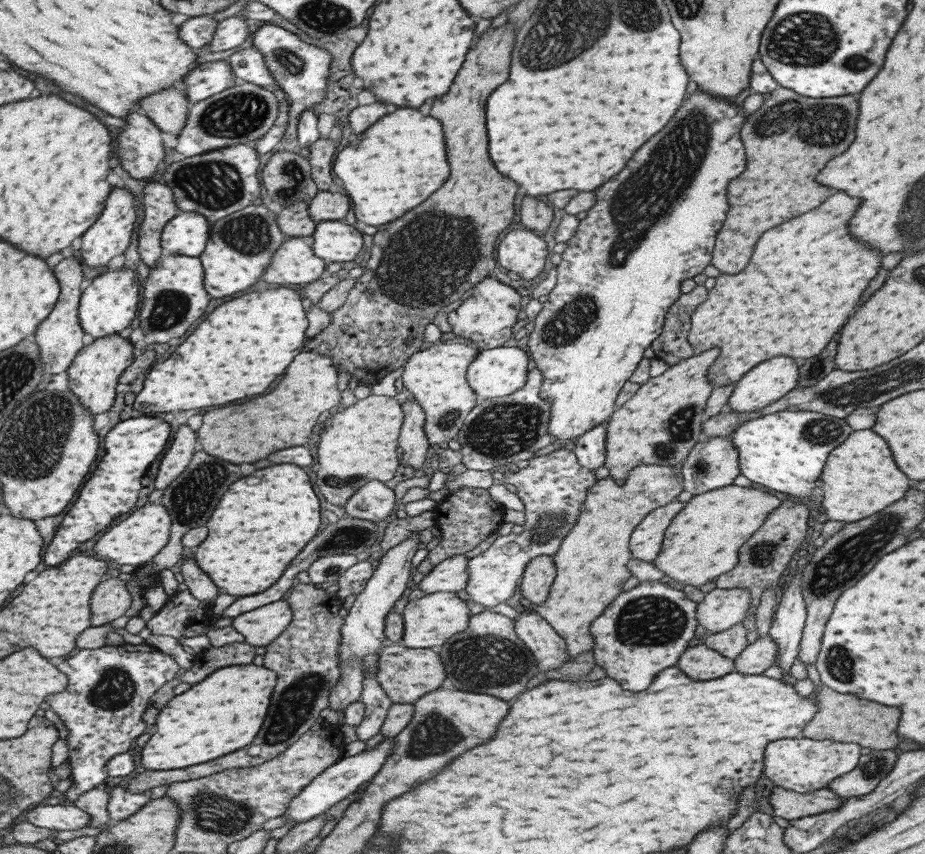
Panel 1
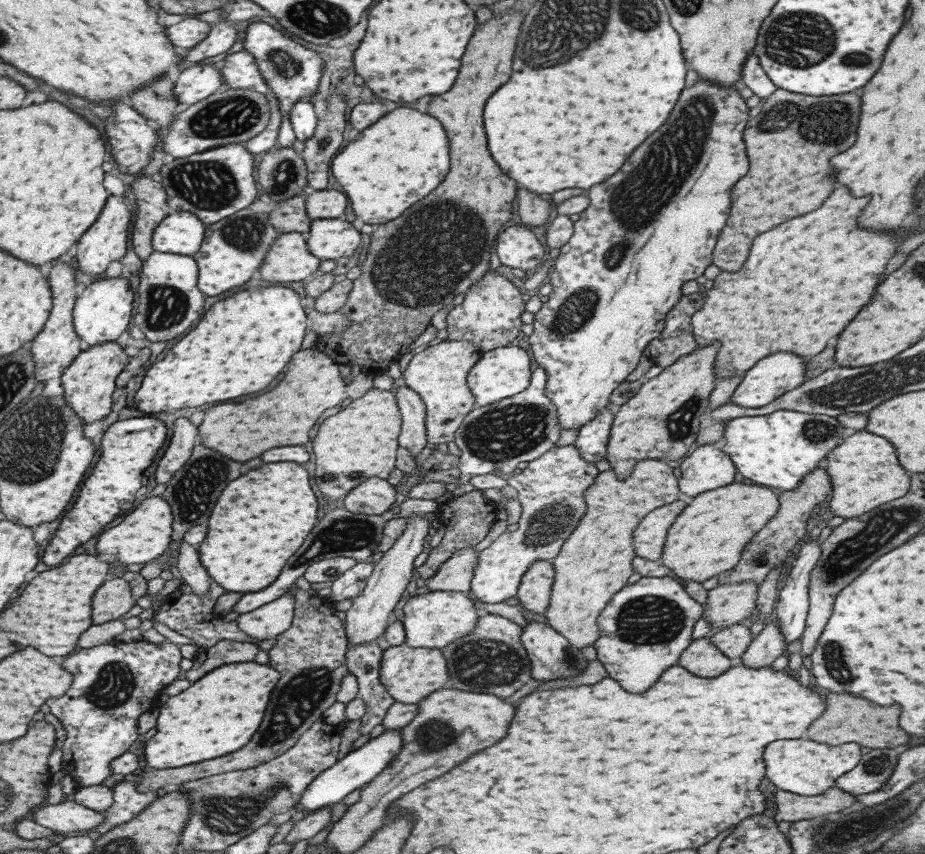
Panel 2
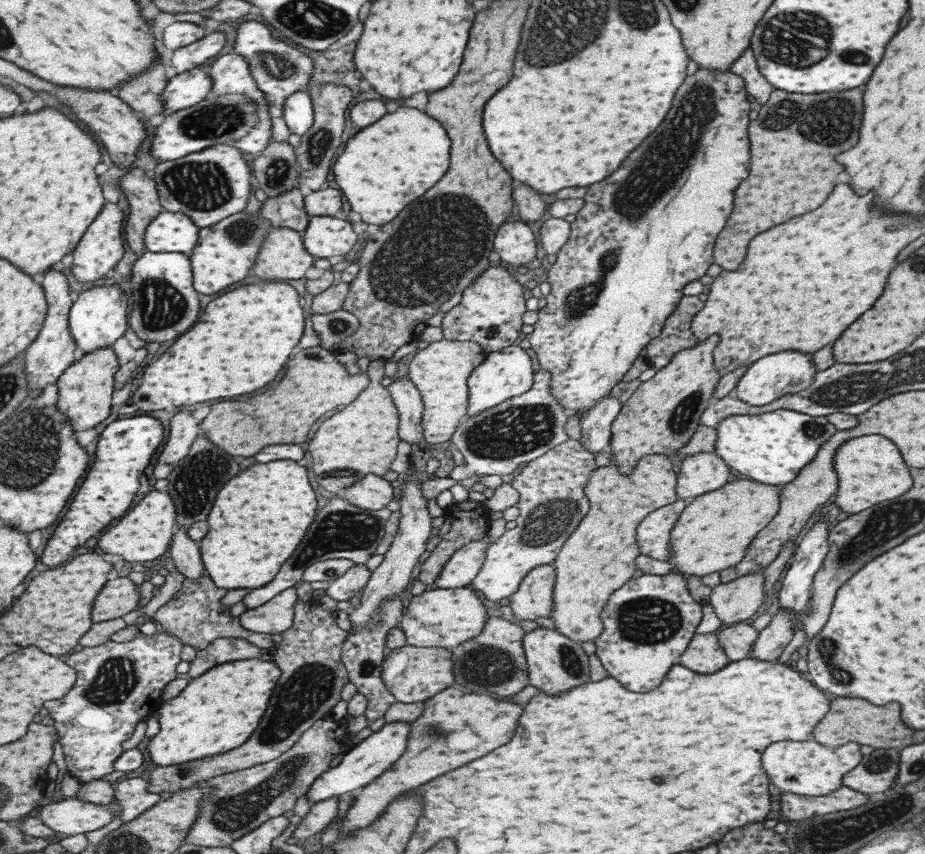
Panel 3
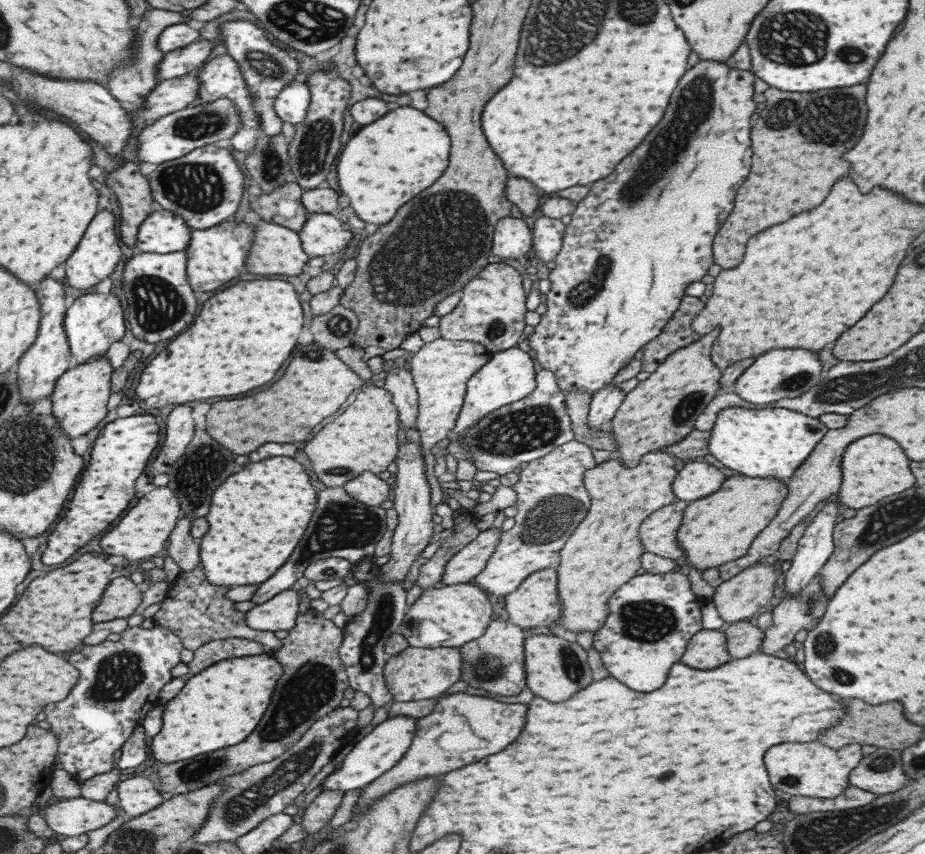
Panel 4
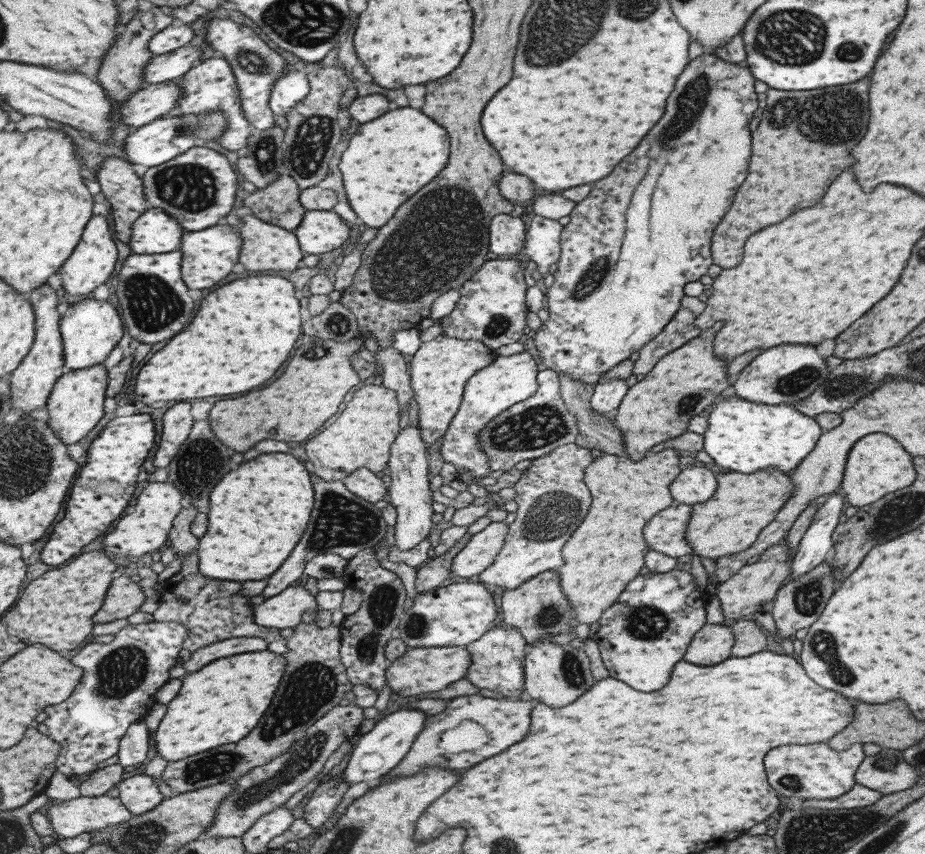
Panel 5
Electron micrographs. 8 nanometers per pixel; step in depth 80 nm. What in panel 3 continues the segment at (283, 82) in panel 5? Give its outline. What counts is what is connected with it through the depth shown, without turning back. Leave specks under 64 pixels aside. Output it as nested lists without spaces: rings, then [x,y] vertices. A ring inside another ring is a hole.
[[[308,91],[295,92],[287,98],[285,104],[285,120],[291,133],[299,137],[305,136],[315,124],[315,110],[311,104],[312,97]]]

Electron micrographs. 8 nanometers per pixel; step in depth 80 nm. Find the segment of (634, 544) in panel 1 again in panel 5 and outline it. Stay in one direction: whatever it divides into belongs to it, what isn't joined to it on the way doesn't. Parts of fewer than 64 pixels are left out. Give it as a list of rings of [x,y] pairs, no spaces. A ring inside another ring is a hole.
[[[676,504],[657,512],[657,516],[653,516],[643,528],[643,538],[649,548],[673,558],[692,554],[692,548],[685,538],[691,508]]]

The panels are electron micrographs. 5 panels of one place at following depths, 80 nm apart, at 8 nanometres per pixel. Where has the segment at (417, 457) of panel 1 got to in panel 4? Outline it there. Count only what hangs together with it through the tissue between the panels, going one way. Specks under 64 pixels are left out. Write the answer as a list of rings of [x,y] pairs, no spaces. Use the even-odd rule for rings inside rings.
[[[401,363],[392,366],[383,380],[384,389],[392,395],[392,403],[395,405],[399,428],[406,430],[414,423],[417,416],[417,393],[408,370],[404,370]]]

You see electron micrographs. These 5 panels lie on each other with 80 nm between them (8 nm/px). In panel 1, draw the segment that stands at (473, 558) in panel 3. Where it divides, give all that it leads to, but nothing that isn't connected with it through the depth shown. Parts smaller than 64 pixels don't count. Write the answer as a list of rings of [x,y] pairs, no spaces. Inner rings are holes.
[[[464,554],[450,556],[436,564],[416,585],[416,594],[457,593],[465,589],[468,559]]]

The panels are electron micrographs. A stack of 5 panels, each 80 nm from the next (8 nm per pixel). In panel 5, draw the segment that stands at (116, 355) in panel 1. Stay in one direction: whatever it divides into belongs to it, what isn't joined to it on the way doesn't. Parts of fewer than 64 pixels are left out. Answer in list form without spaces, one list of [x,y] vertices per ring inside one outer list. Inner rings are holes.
[[[102,364],[89,368],[73,370],[57,381],[52,396],[48,400],[48,425],[54,430],[57,438],[65,444],[77,444],[99,424],[105,416],[105,400],[108,397],[109,370]]]

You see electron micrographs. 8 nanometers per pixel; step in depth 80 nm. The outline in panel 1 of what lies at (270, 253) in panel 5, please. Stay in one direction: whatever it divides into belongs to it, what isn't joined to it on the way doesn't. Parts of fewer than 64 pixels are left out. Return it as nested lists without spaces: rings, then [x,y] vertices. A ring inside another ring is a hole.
[[[293,238],[285,241],[275,251],[272,263],[261,280],[271,284],[311,284],[327,275],[328,261],[317,256],[312,249],[312,239]]]

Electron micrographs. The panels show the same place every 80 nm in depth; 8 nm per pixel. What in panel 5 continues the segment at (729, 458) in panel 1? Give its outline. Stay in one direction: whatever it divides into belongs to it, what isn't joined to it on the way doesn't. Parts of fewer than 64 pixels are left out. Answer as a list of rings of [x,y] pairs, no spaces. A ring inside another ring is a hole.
[[[692,464],[682,470],[669,484],[673,504],[701,504],[709,498],[715,487],[718,470],[713,467]]]

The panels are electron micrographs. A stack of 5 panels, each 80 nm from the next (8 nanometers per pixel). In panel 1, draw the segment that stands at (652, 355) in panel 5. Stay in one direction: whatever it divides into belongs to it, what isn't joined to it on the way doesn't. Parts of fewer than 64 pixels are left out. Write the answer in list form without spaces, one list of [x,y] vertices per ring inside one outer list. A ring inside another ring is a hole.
[[[702,284],[695,285],[689,292],[680,293],[665,313],[662,333],[650,344],[654,354],[652,358],[673,366],[696,353],[686,336],[690,329],[690,316],[705,300],[707,292]]]

